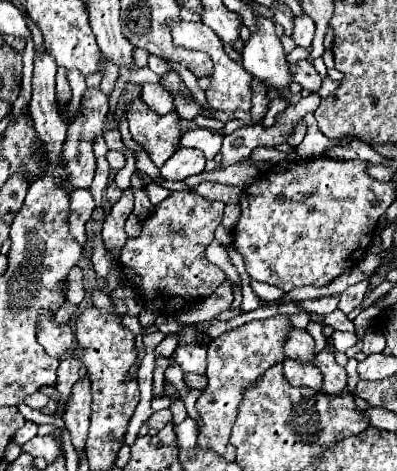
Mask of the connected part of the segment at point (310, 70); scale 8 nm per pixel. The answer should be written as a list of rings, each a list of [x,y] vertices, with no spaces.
[[[307,60],[291,64],[291,72],[293,72],[293,80],[299,82],[305,90],[309,90],[311,94],[319,92],[319,88],[321,88],[321,76],[315,72],[313,66],[307,64]]]

